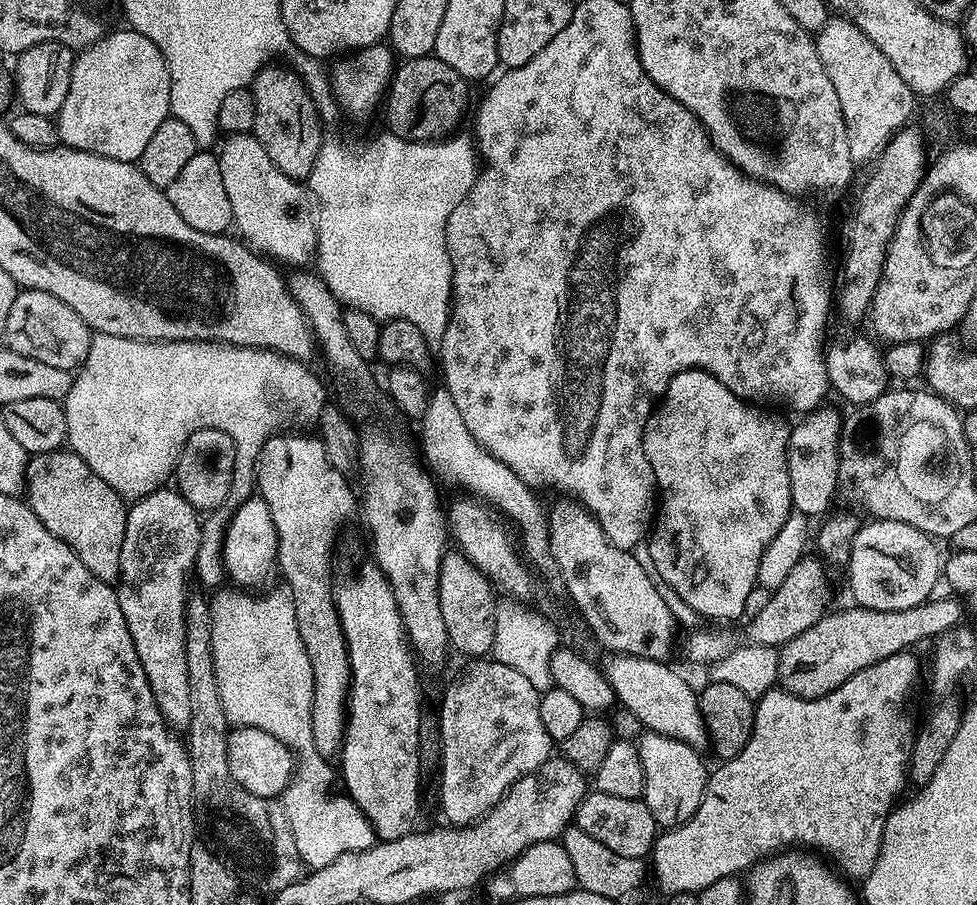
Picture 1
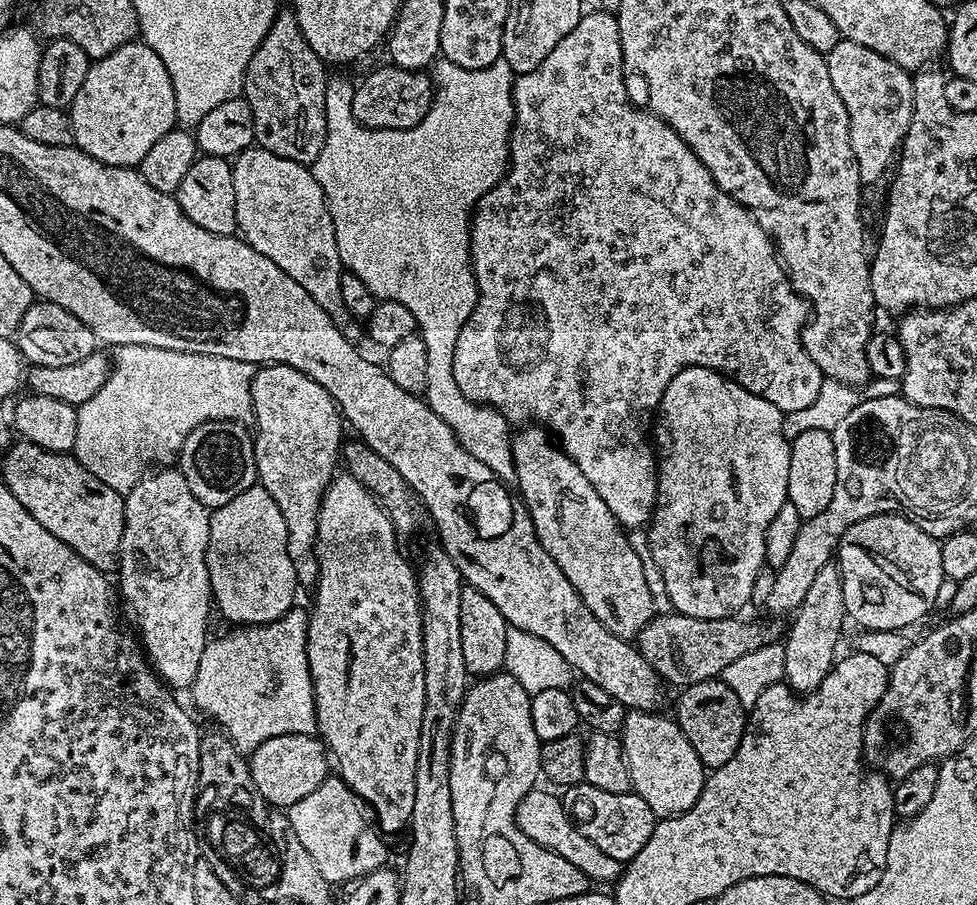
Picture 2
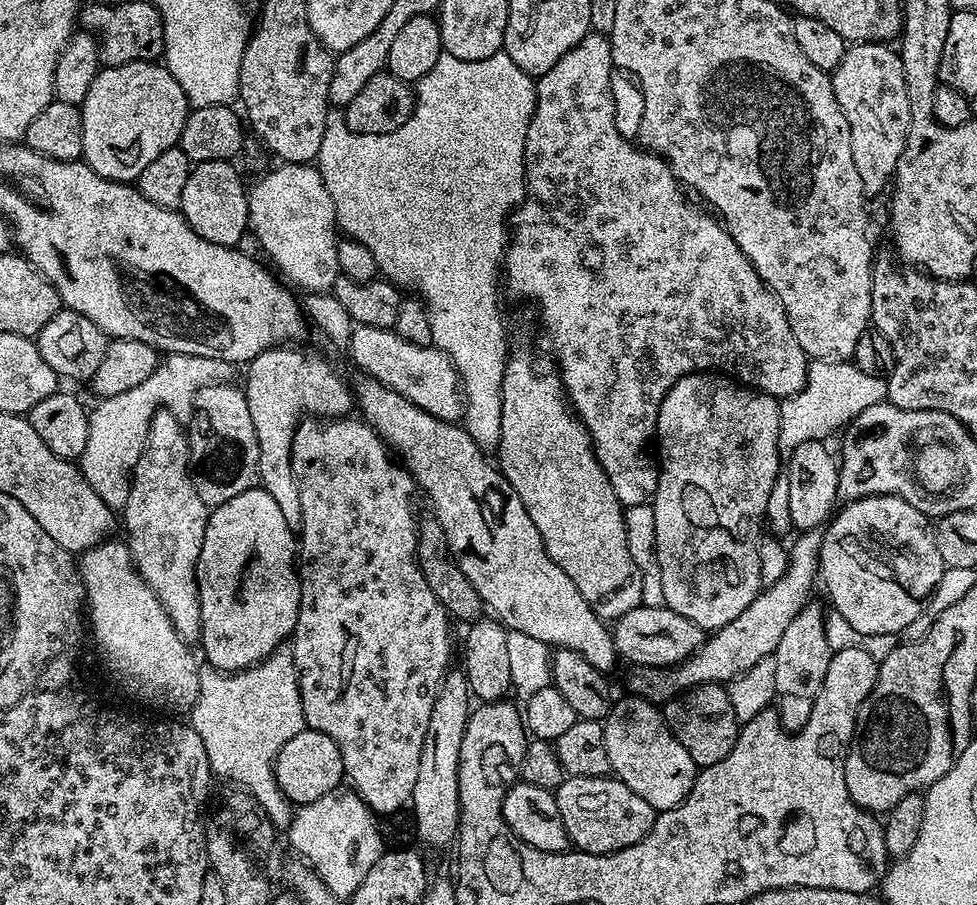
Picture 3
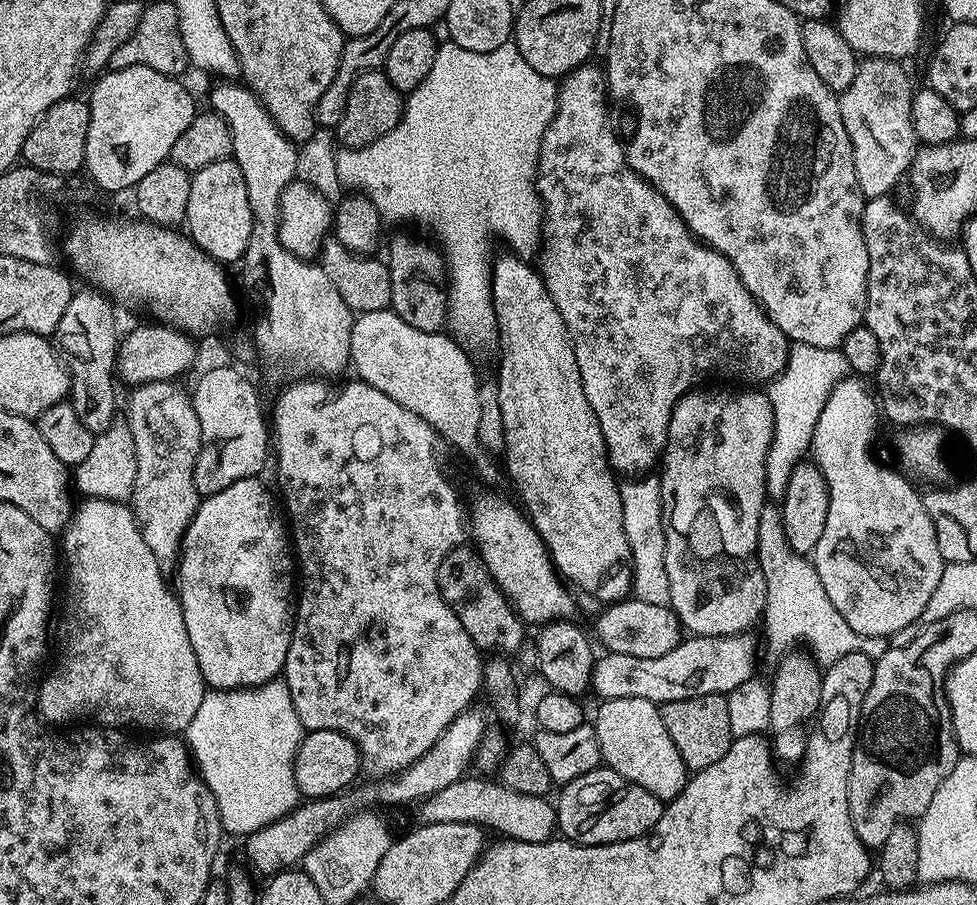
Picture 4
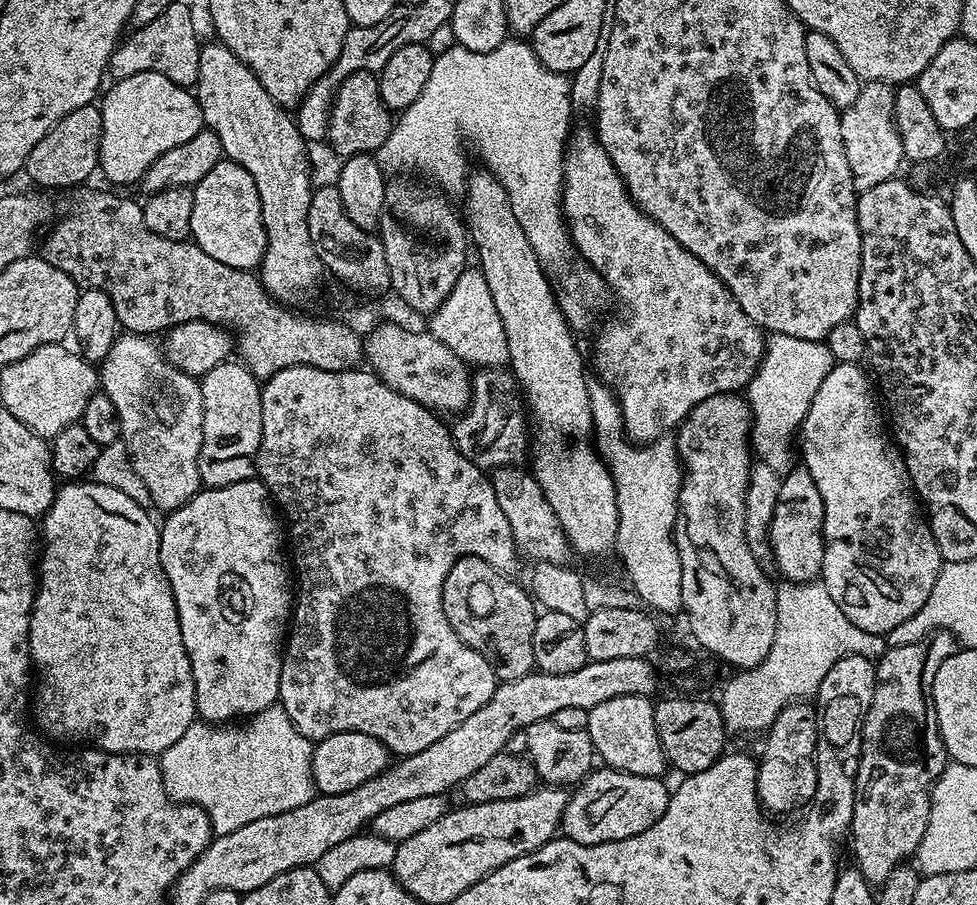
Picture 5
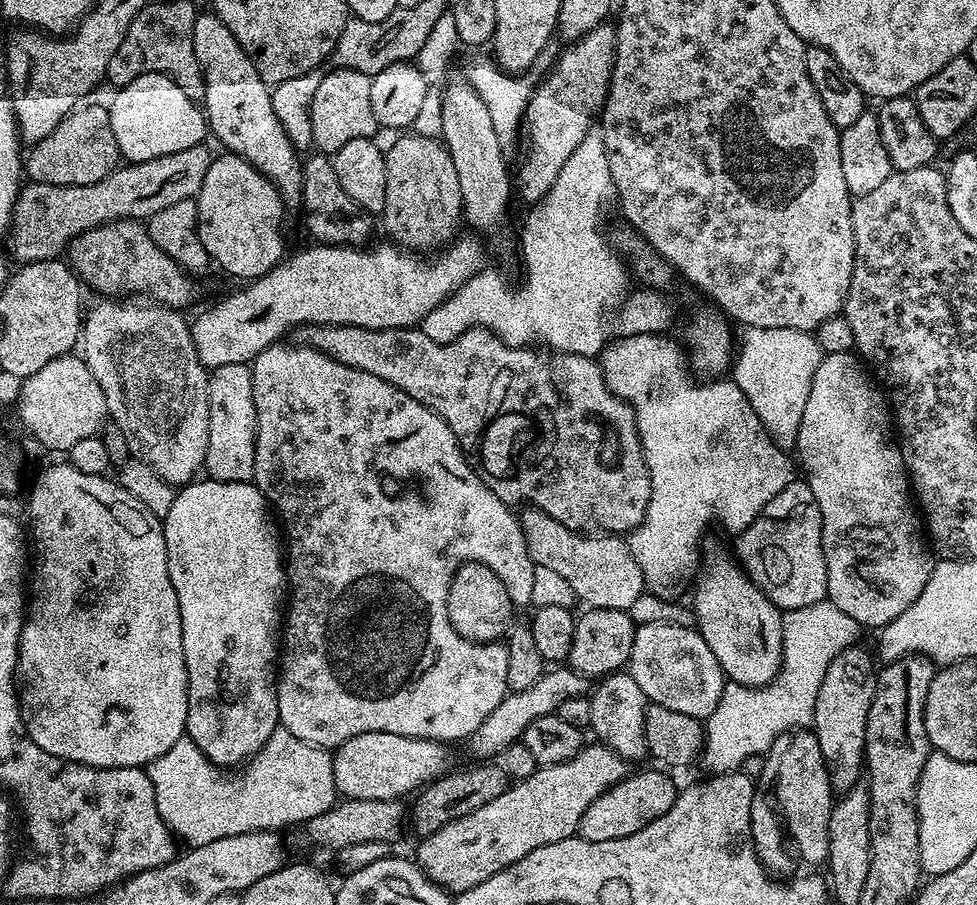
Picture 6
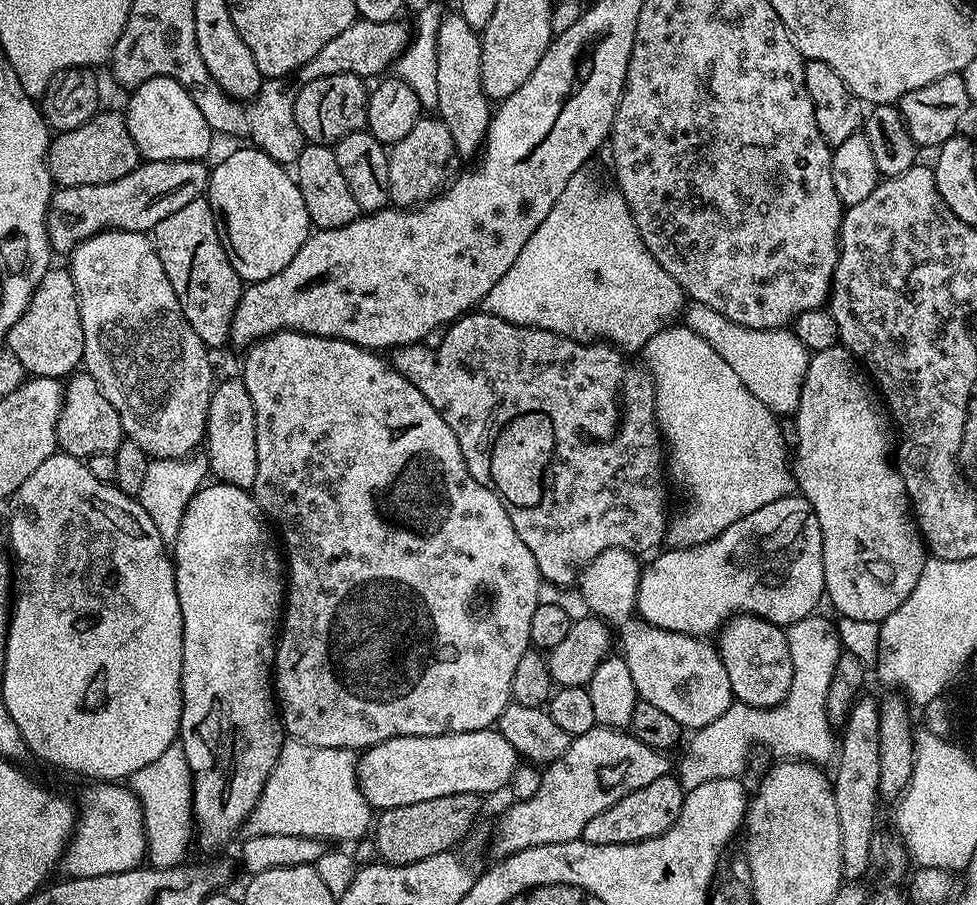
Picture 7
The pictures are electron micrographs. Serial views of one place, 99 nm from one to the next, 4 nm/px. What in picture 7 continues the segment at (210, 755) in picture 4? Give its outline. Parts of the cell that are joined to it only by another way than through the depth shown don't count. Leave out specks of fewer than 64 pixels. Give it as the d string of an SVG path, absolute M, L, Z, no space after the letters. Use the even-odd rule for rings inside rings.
M285 739L278 762L244 823L248 836L266 834L301 835L330 840L360 840L374 824L374 809L366 802L356 777L358 756L350 748L310 746L301 740ZM178 742L171 744L162 758L154 758L154 762L142 766L142 770L130 777L130 787L138 798L144 819L147 863L153 868L181 867L189 859L188 844L190 848L194 840L192 774L188 770L184 747Z

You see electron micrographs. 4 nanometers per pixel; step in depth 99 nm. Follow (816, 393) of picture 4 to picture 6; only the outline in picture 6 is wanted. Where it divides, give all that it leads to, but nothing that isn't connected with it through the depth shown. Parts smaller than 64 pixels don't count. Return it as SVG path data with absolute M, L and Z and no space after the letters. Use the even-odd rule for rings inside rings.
M749 328L739 333L738 347L734 352L734 379L746 394L746 402L758 414L768 436L779 448L792 450L796 447L798 430L802 426L802 410L806 410L806 398L810 398L810 386L814 382L814 370L818 370L822 355L815 335L789 328Z

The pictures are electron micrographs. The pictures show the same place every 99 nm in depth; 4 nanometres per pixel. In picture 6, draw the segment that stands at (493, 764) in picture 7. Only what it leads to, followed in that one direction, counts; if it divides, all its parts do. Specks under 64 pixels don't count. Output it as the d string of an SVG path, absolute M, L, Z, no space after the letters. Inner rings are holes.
M358 734L342 742L340 747L332 752L336 791L344 800L400 800L405 798L404 796L411 797L445 775L449 765L447 766L448 752L444 748L447 747L441 741L404 738L402 734ZM402 746L416 748L412 752L412 773L409 776L403 776L404 752L400 749ZM383 780L389 780L389 784L380 784Z

